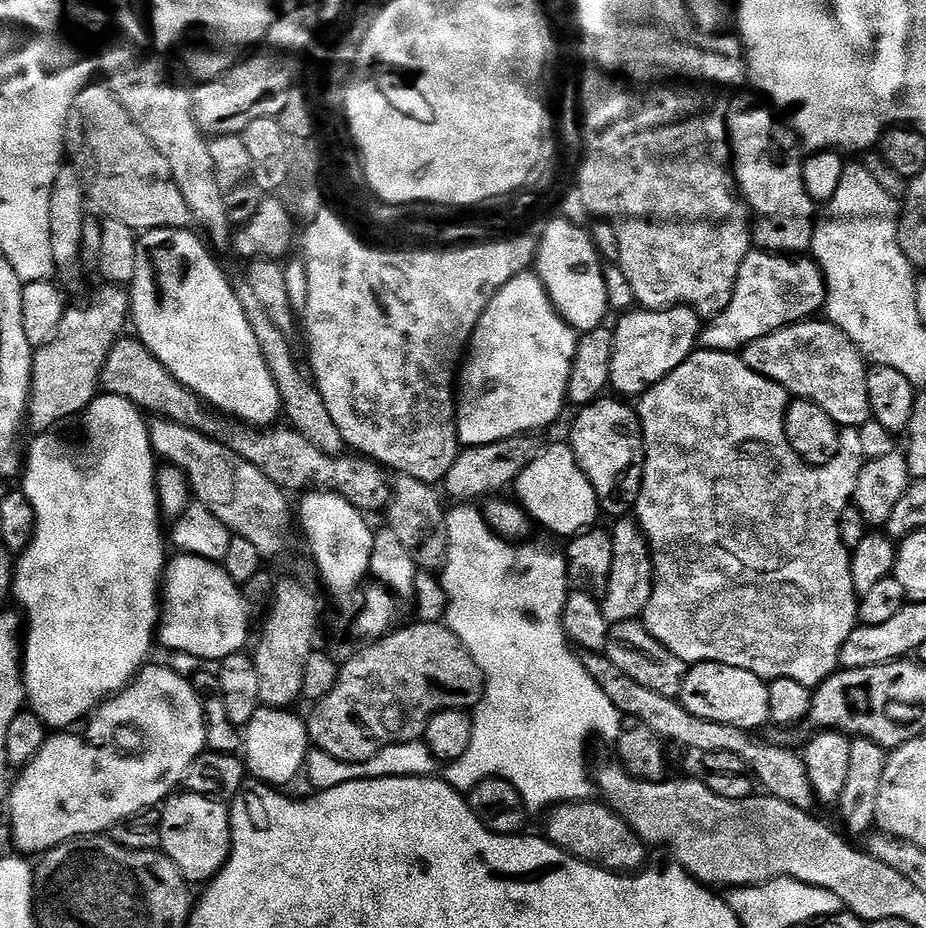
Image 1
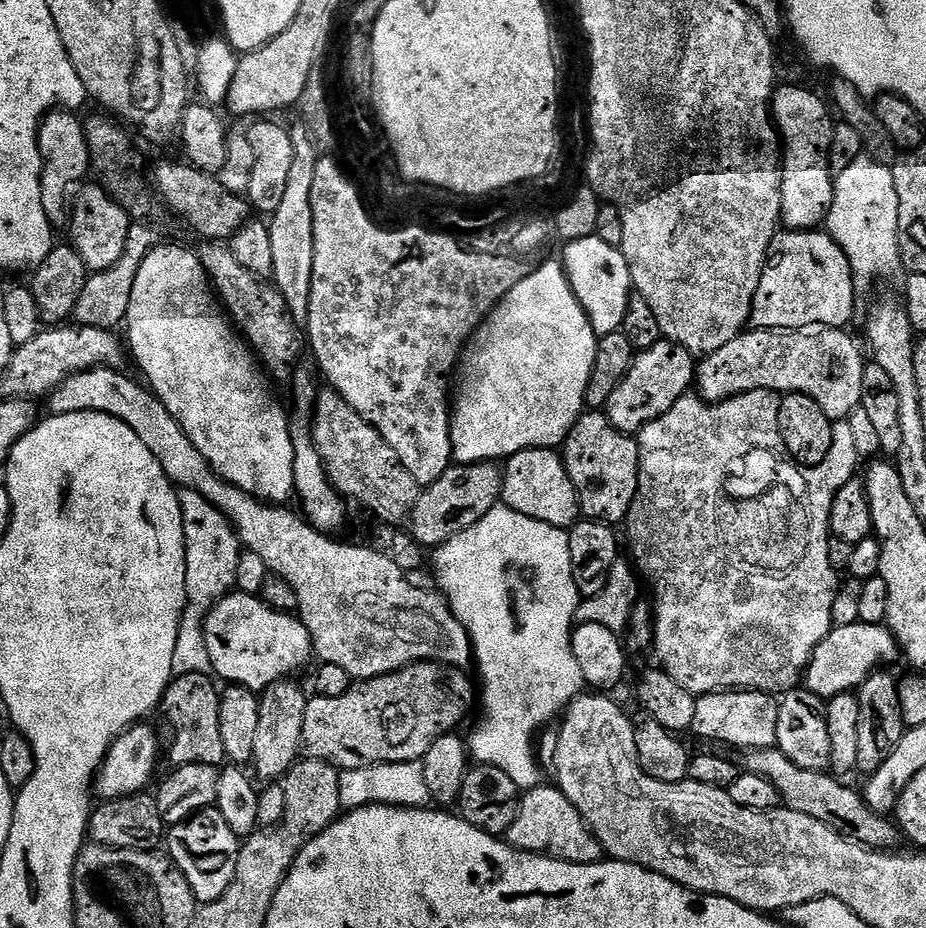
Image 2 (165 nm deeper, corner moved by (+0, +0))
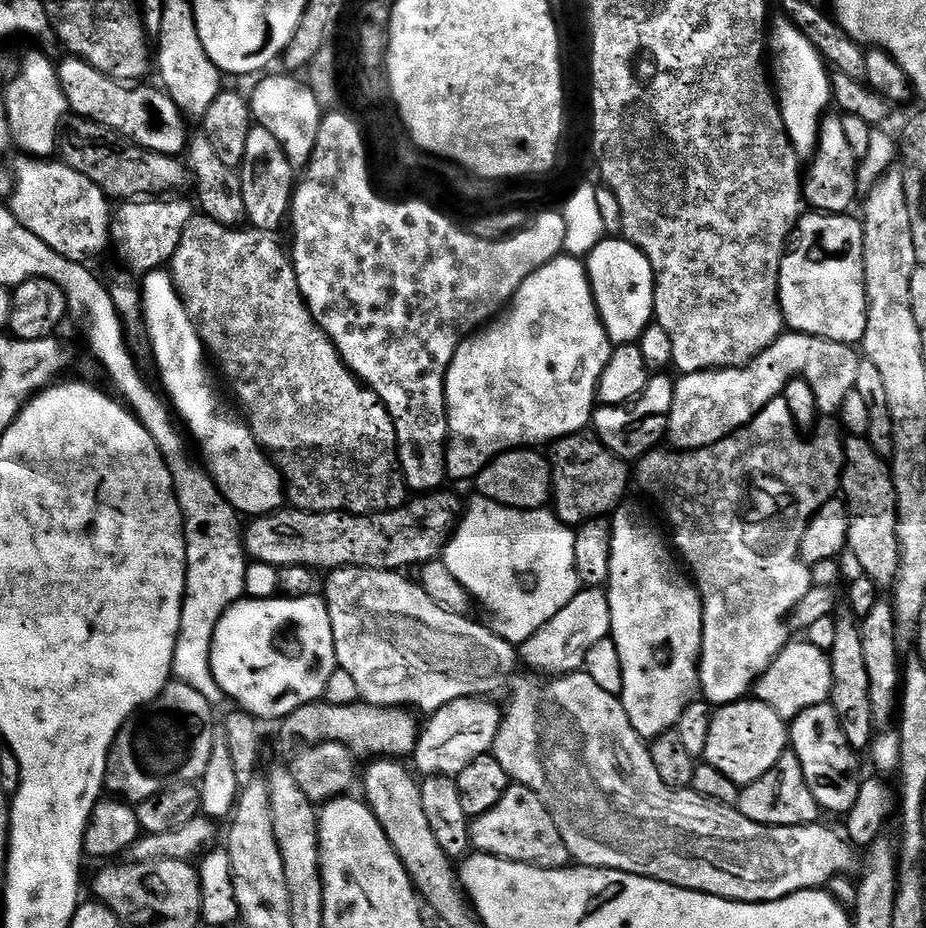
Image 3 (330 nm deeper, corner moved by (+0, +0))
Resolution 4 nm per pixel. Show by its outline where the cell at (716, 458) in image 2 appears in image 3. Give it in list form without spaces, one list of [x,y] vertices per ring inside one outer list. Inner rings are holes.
[[[777,398],[761,410],[759,414],[744,428],[727,436],[722,442],[714,446],[699,448],[693,452],[682,452],[679,450],[657,450],[647,452],[646,455],[635,465],[634,476],[640,479],[640,484],[652,496],[657,496],[664,503],[668,511],[668,520],[672,523],[672,532],[676,535],[674,548],[677,553],[688,563],[687,571],[700,592],[704,603],[704,625],[702,626],[702,650],[700,651],[700,692],[703,699],[713,706],[721,704],[732,704],[736,700],[743,700],[753,691],[754,685],[760,679],[766,669],[778,658],[781,650],[790,643],[789,625],[786,621],[791,617],[792,611],[806,598],[806,594],[814,587],[812,583],[812,569],[802,559],[800,547],[808,529],[809,522],[813,516],[828,500],[833,499],[842,488],[842,469],[844,462],[844,440],[842,439],[842,428],[835,419],[828,418],[824,424],[824,452],[816,449],[812,440],[803,440],[801,429],[796,427],[790,414],[790,406],[782,398]]]

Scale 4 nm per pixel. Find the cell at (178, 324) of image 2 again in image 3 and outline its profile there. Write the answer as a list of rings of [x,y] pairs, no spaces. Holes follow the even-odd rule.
[[[171,271],[150,272],[143,280],[142,328],[148,331],[152,360],[160,371],[159,387],[162,392],[164,387],[163,395],[182,424],[184,419],[183,427],[186,432],[188,427],[189,432],[187,435],[196,439],[196,444],[204,455],[203,467],[241,517],[255,518],[281,511],[286,504],[286,489],[280,469],[261,448],[247,423],[224,405],[224,400],[208,373],[210,360],[204,343],[178,294]]]

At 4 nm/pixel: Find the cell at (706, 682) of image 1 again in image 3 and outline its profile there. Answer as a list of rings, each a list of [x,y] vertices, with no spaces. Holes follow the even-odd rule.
[[[745,698],[736,700],[732,704],[721,704],[713,711],[710,722],[710,734],[706,738],[706,750],[702,757],[703,763],[714,766],[714,770],[722,770],[730,782],[738,785],[753,784],[766,774],[782,758],[782,754],[790,748],[790,728],[789,725],[770,706],[766,706],[761,700],[755,698]]]

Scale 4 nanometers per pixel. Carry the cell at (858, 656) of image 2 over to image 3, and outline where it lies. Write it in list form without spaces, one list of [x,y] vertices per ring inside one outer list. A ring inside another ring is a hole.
[[[807,642],[787,644],[754,685],[755,699],[770,706],[785,722],[791,722],[802,710],[810,710],[810,706],[829,703],[831,695],[832,657]]]

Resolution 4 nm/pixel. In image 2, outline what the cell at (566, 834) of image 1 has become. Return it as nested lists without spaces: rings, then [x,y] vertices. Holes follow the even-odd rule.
[[[555,786],[529,788],[521,795],[518,818],[514,818],[514,826],[510,826],[506,840],[514,848],[547,854],[571,864],[598,864],[606,856],[604,848],[596,841],[596,835],[578,814],[574,802],[570,802],[570,798]]]

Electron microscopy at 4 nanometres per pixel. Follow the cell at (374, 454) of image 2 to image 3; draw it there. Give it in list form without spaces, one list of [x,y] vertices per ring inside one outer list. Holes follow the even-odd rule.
[[[203,214],[193,215],[192,221],[190,222],[190,226],[186,226],[186,234],[182,234],[182,242],[178,242],[178,250],[174,250],[174,258],[172,259],[172,263],[170,265],[170,271],[172,274],[172,280],[176,283],[176,289],[178,290],[178,294],[182,298],[182,302],[186,306],[186,310],[190,314],[190,318],[196,324],[196,329],[198,330],[198,334],[202,338],[202,342],[204,343],[207,355],[211,357],[214,361],[215,367],[216,364],[220,367],[220,372],[222,375],[228,379],[228,384],[232,387],[232,392],[236,395],[236,400],[238,403],[244,407],[244,412],[242,411],[243,419],[246,421],[249,430],[254,434],[254,438],[257,442],[259,442],[261,448],[264,449],[265,452],[268,453],[272,458],[273,464],[276,465],[277,468],[280,469],[280,474],[284,478],[284,486],[286,489],[286,500],[289,505],[293,508],[300,508],[303,512],[348,512],[351,516],[371,516],[373,512],[389,512],[390,510],[394,510],[395,508],[404,507],[406,501],[410,496],[410,489],[407,484],[404,483],[404,474],[402,471],[402,465],[398,459],[398,449],[396,446],[396,427],[394,426],[394,422],[390,418],[390,414],[386,410],[386,406],[380,403],[380,399],[378,398],[378,394],[374,394],[372,389],[368,387],[367,384],[364,384],[352,371],[349,370],[346,365],[344,365],[344,359],[340,357],[338,354],[338,350],[334,346],[334,342],[328,337],[326,333],[322,330],[322,326],[318,326],[318,322],[314,317],[310,314],[310,310],[308,309],[308,303],[302,298],[302,294],[300,293],[300,287],[298,286],[298,282],[296,281],[296,271],[294,270],[294,266],[292,265],[292,261],[290,259],[289,253],[286,251],[285,245],[284,248],[282,245],[276,241],[277,237],[273,235],[271,232],[261,232],[259,230],[253,230],[248,226],[237,226],[235,228],[227,228],[226,226],[222,226],[218,222],[214,222],[209,218],[209,216]]]

